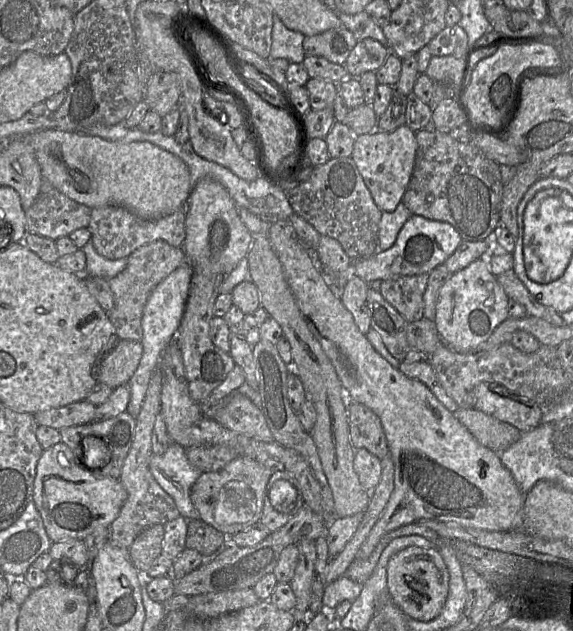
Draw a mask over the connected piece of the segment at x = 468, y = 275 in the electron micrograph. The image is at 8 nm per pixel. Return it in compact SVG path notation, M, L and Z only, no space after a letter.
M481 258L453 273L439 290L434 323L443 342L458 353L469 353L485 342L508 318L508 297Z

